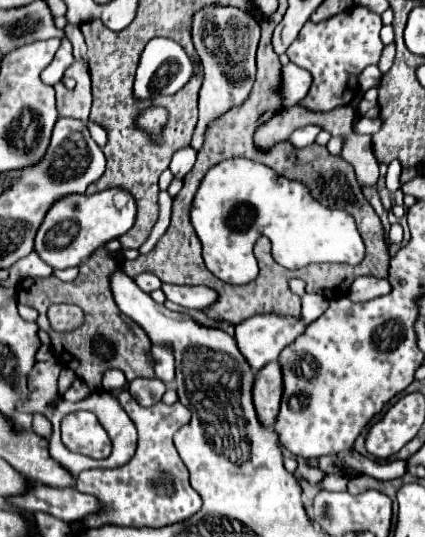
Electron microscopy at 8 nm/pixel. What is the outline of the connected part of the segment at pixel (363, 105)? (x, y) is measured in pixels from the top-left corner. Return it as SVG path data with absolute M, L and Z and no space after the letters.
M363 99L362 102L359 104L358 113L361 117L374 118L379 114L379 112L380 108L377 102Z

